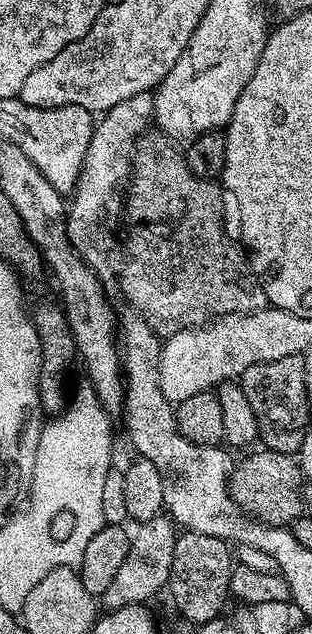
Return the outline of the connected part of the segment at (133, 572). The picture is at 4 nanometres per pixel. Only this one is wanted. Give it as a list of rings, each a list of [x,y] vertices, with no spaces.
[[[157,517],[139,524],[130,535],[130,553],[126,553],[126,561],[118,568],[114,581],[110,581],[106,593],[102,596],[102,603],[108,611],[117,611],[123,607],[135,607],[147,604],[147,599],[155,597],[159,591],[163,592],[170,577],[170,561],[174,561],[174,545],[178,528],[171,518]]]

